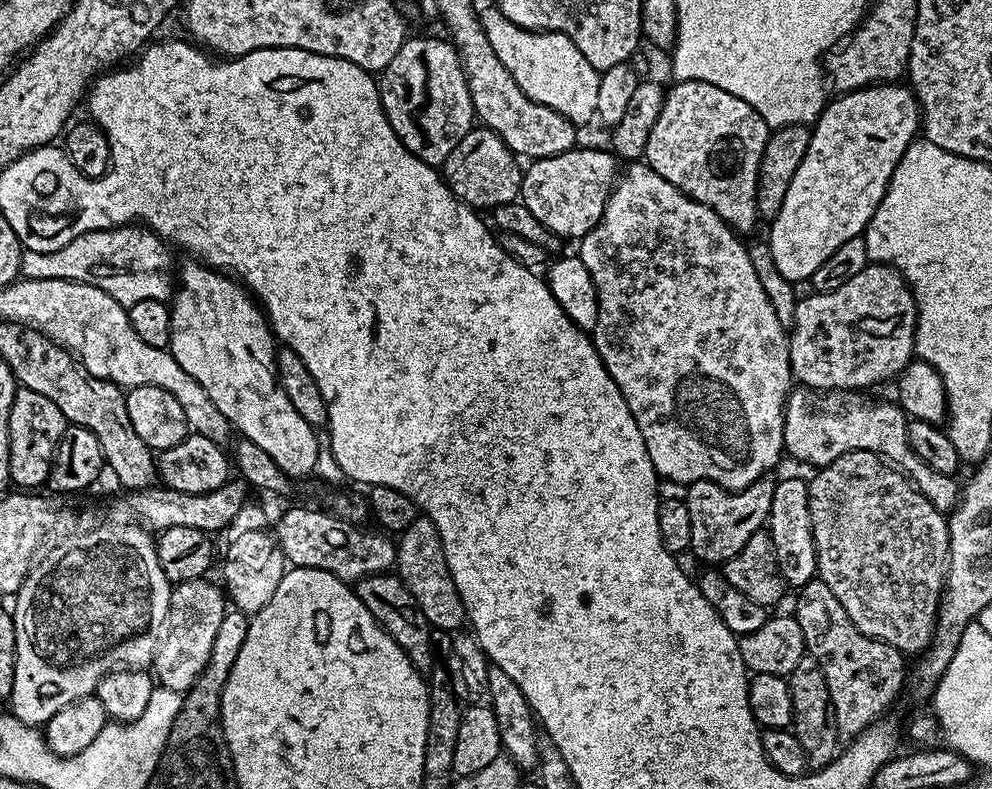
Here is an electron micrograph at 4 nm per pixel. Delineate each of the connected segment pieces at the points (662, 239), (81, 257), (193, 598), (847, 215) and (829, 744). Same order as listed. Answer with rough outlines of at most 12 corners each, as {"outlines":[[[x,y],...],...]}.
{"outlines":[[[632,162],[578,244],[657,477],[737,492],[794,384],[745,241]],[[102,228],[25,251],[30,280],[98,286],[129,308],[173,299],[165,241]],[[208,578],[173,587],[153,675],[181,694],[209,661],[228,602]],[[907,83],[825,103],[770,221],[782,278],[863,233],[922,128]],[[805,654],[786,679],[809,769],[842,748],[830,686]]]}

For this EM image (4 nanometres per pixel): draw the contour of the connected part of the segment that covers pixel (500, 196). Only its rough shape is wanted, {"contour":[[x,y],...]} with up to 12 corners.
{"contour":[[473,126],[442,165],[464,204],[517,203],[522,164],[494,130]]}

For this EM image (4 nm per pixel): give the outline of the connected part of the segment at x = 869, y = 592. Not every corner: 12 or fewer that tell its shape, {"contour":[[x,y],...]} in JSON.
{"contour":[[872,452],[808,480],[818,579],[905,654],[936,631],[948,516]]}

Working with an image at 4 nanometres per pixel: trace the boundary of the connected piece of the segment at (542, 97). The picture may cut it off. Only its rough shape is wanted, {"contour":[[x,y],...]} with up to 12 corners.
{"contour":[[489,6],[498,62],[542,106],[593,123],[600,73],[561,32]]}

